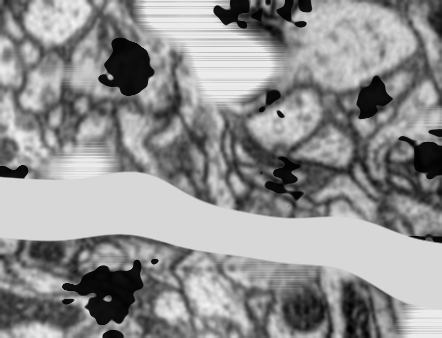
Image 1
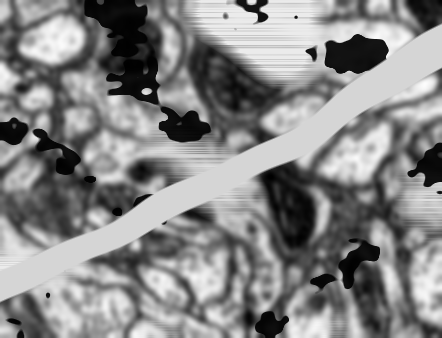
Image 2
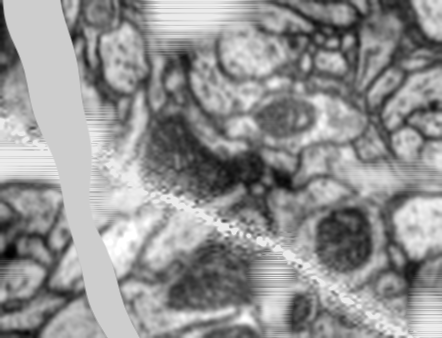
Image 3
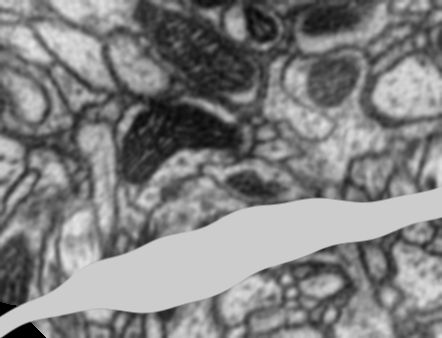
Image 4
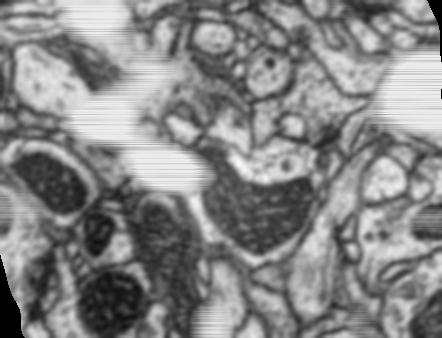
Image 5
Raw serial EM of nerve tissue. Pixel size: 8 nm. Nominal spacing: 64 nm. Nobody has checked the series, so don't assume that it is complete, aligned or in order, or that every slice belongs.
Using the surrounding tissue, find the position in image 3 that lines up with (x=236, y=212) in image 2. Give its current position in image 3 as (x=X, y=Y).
(x=237, y=132)

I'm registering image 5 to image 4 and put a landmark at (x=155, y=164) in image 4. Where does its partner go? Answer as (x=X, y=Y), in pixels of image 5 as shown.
(x=281, y=189)

